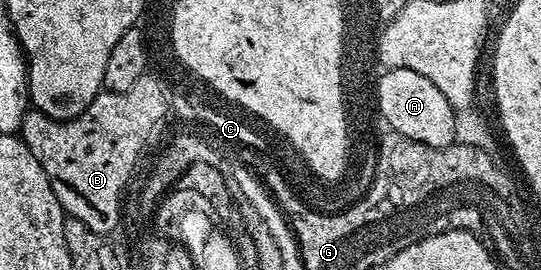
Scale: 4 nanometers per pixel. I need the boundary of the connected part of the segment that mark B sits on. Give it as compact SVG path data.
M145 75L130 91L102 91L82 115L69 121L56 121L29 108L18 136L30 147L34 159L42 163L42 171L46 171L65 214L86 223L90 231L108 235L120 221L120 196L125 196L132 176L133 157L145 152L148 136L167 113L169 100L162 93L159 79Z

